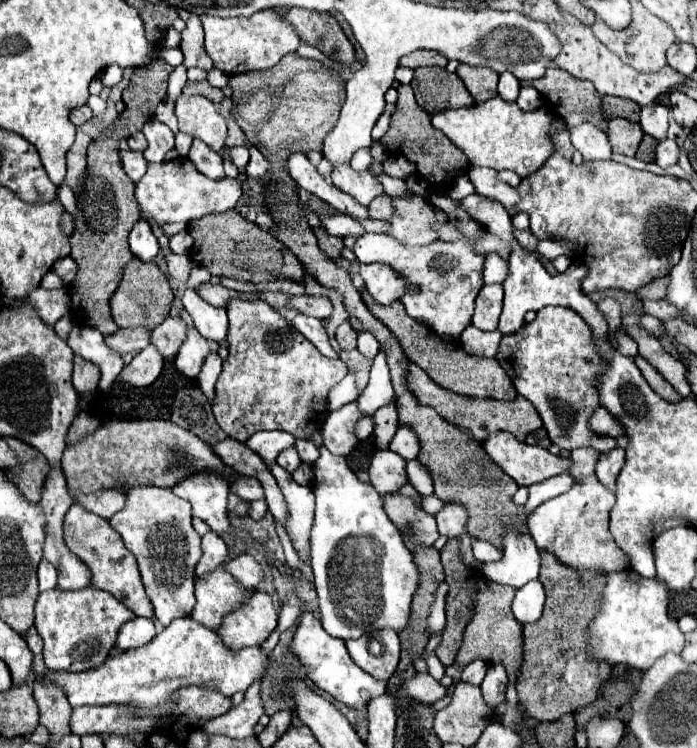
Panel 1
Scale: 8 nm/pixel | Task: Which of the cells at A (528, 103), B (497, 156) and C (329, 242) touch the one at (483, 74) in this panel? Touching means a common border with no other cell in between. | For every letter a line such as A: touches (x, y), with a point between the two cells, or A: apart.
A: apart
B: touches (486, 100)
C: apart

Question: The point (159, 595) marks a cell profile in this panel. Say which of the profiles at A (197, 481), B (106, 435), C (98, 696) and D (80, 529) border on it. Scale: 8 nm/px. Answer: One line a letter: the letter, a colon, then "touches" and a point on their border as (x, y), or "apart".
A: touches (184, 500)
B: touches (148, 484)
C: touches (174, 618)
D: touches (137, 566)

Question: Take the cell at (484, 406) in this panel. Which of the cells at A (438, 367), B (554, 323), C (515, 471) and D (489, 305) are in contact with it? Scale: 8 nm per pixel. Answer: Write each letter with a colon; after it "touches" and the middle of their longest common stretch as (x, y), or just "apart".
A: touches (457, 392)
B: touches (532, 406)
C: touches (508, 432)
D: apart

